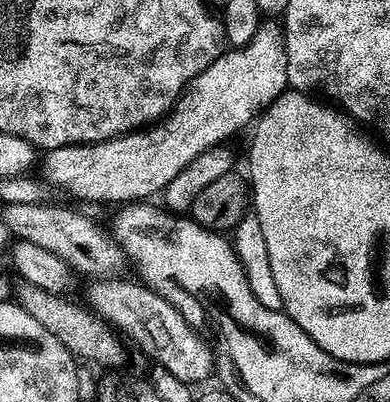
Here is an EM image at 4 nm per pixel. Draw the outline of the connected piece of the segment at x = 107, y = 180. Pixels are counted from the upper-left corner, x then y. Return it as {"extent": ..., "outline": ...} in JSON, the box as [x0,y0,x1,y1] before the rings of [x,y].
{"extent":[40,21,288,205],"outline":[[[262,21],[259,28],[256,29],[255,36],[252,37],[247,44],[242,47],[235,47],[233,49],[223,50],[222,54],[218,56],[216,61],[212,61],[212,65],[208,65],[208,69],[204,69],[204,73],[200,73],[196,78],[191,81],[186,90],[182,92],[178,102],[175,103],[171,109],[170,114],[165,116],[161,121],[147,126],[145,129],[132,131],[128,135],[118,135],[114,139],[105,139],[99,143],[73,143],[67,147],[60,149],[52,149],[45,152],[40,159],[40,167],[42,163],[41,178],[47,184],[51,183],[54,187],[59,187],[66,195],[71,195],[74,199],[83,199],[86,203],[114,203],[113,205],[125,205],[127,203],[136,203],[139,201],[149,200],[151,197],[157,196],[168,185],[168,181],[172,181],[172,177],[176,177],[176,173],[180,173],[180,169],[184,169],[184,165],[188,165],[188,161],[192,161],[192,157],[200,157],[200,153],[204,153],[204,149],[209,147],[217,147],[230,141],[237,131],[242,131],[251,126],[257,120],[258,116],[266,110],[266,106],[273,101],[276,97],[280,97],[282,92],[287,90],[288,87],[288,69],[286,68],[286,44],[284,42],[284,27],[278,23],[268,23]]]}

